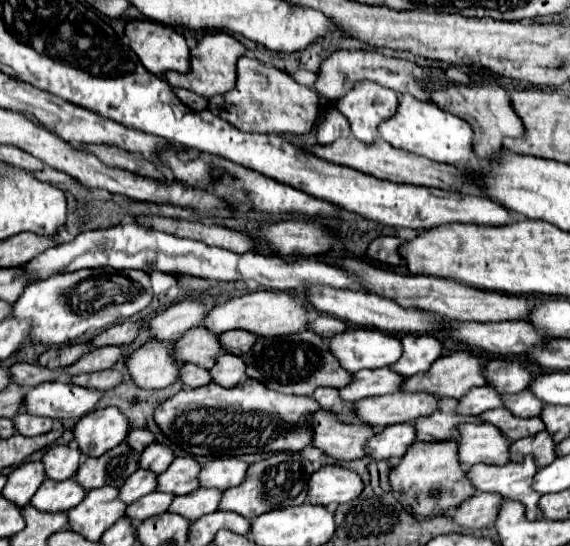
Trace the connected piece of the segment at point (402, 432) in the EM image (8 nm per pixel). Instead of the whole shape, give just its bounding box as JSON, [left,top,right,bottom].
[366,424,416,460]

